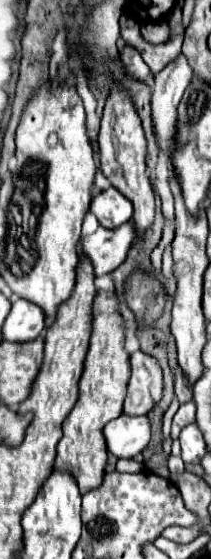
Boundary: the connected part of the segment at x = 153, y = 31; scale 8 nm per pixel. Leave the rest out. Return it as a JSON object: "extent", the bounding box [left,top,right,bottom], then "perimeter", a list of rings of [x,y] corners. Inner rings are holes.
{"extent":[142,21,172,45],"perimeter":[[[146,21],[142,25],[142,37],[152,45],[160,45],[160,43],[170,41],[172,29],[166,21]]]}

